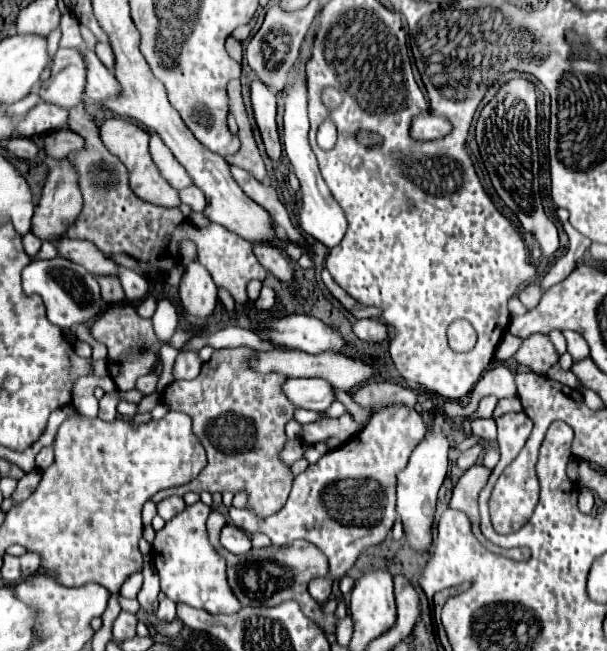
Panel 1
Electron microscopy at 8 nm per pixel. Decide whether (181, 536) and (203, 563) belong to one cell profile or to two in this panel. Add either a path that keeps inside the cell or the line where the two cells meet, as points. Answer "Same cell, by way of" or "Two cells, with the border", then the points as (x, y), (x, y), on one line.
Same cell, by way of (186, 553)

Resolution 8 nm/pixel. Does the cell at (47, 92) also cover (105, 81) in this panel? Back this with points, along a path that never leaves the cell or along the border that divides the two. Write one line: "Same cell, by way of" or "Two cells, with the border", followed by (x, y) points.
Two cells, with the border (80, 49), (80, 51), (83, 53), (84, 61), (87, 63), (87, 81), (85, 84), (86, 100)

